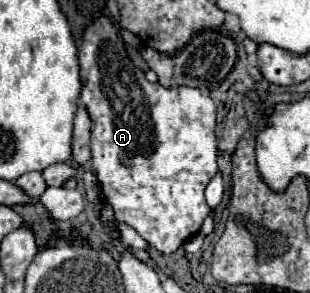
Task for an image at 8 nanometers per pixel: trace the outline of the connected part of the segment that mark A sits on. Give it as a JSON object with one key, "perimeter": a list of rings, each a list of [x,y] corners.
{"perimeter":[[[99,17],[95,19],[83,33],[83,43],[79,49],[79,63],[81,63],[81,79],[85,81],[83,89],[81,89],[81,101],[87,107],[87,113],[93,121],[91,125],[91,167],[95,169],[95,175],[101,183],[103,193],[107,195],[109,205],[115,211],[117,221],[127,223],[129,227],[133,227],[143,239],[149,241],[149,245],[153,245],[157,251],[161,253],[173,253],[179,245],[183,245],[189,237],[193,237],[195,233],[199,233],[203,219],[211,213],[211,207],[205,203],[203,191],[207,187],[207,183],[213,179],[213,175],[217,173],[217,139],[215,139],[215,103],[209,95],[205,95],[201,89],[193,89],[193,87],[161,87],[161,85],[151,85],[145,79],[145,73],[141,69],[135,69],[135,65],[131,63],[131,59],[127,57],[125,51],[125,43],[119,37],[117,27],[111,23],[109,17]]]}

